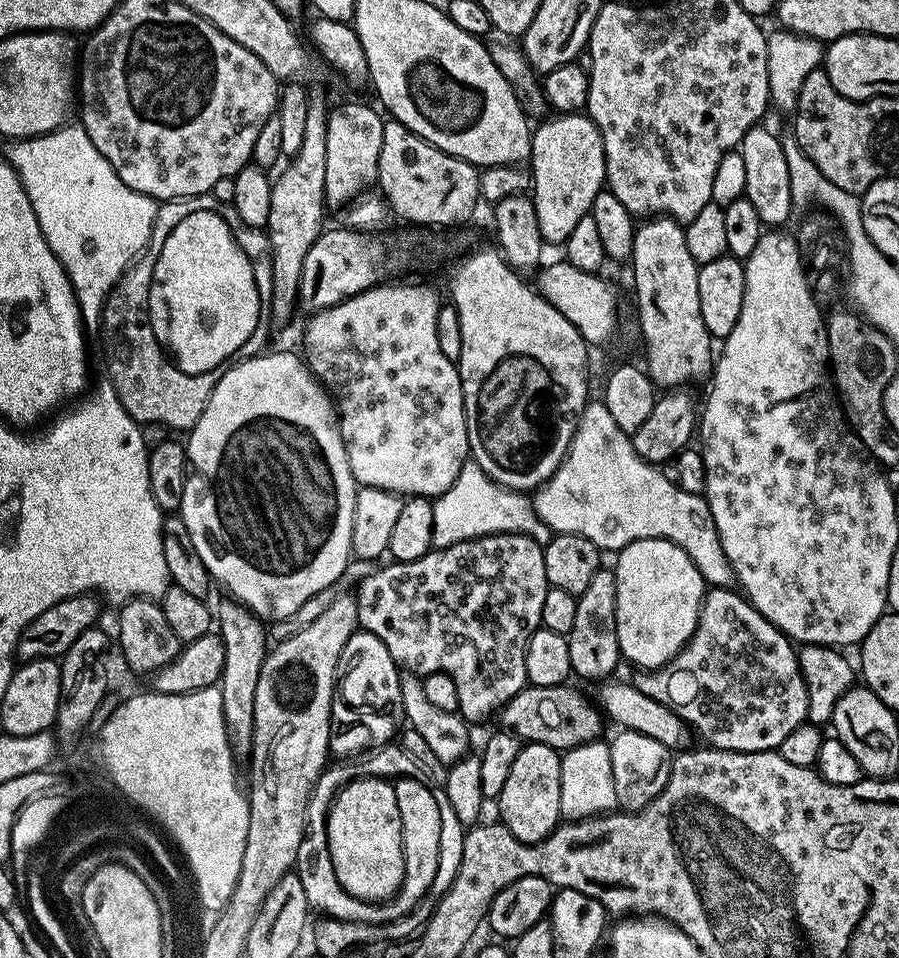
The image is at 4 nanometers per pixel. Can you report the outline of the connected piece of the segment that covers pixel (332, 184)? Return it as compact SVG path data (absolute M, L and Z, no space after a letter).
M340 104L329 111L326 122L324 187L324 203L329 209L343 209L353 198L371 189L368 188L371 184L373 187L377 183L378 158L382 154L382 130L385 122L385 117L377 112L368 104Z

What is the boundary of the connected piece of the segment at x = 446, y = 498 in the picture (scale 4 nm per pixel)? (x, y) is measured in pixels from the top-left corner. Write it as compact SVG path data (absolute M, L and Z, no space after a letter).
M475 462L462 466L458 478L454 478L454 486L435 497L432 509L432 542L437 549L454 546L463 540L473 540L479 536L493 536L499 532L519 532L521 536L530 536L543 546L554 535L546 522L536 516L531 499L523 491L505 488L503 484L491 480L486 470L482 470L482 466Z

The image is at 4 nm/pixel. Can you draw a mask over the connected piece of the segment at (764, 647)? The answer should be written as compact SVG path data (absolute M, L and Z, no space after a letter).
M709 587L704 594L704 601L700 607L700 617L696 623L696 629L684 648L672 660L662 665L662 667L651 670L640 670L635 675L635 686L638 690L642 690L642 694L646 694L646 698L654 698L654 702L662 702L662 706L674 709L684 719L684 723L694 729L695 735L699 739L701 736L704 739L701 741L710 748L734 750L735 752L770 752L779 749L780 743L786 739L787 735L808 720L806 682L802 678L800 658L793 641L789 640L787 636L783 636L769 620L762 618L762 614L758 614L758 610L754 610L751 602L745 600L739 591L732 588Z

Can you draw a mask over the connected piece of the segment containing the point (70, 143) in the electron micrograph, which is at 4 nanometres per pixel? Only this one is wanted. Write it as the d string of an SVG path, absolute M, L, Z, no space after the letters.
M69 123L44 136L31 136L29 140L13 140L7 146L6 159L15 168L30 198L30 206L34 206L38 226L50 250L70 278L85 329L99 329L104 304L112 288L148 244L156 221L157 201L151 200L146 194L138 194L138 190L130 190L130 186L126 186L122 178L114 174L114 166L110 166L110 162L98 154L98 146L90 142L86 130L79 123Z

